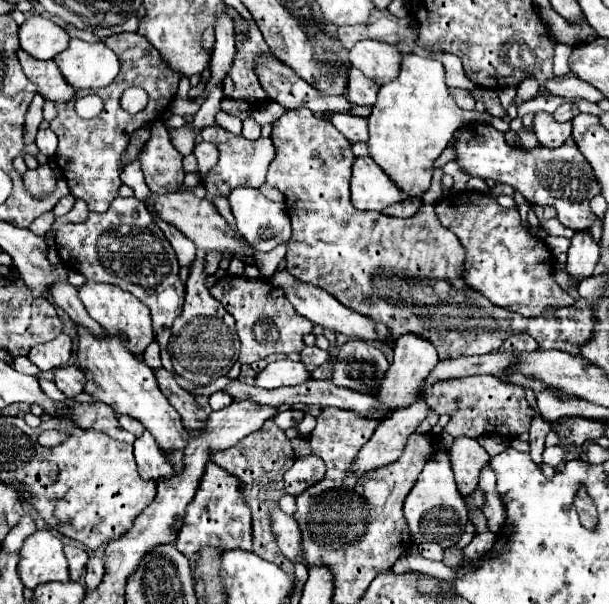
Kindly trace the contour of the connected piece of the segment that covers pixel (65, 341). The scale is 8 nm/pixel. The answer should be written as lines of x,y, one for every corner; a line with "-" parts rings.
61,333
57,335
53,341
47,341
47,343
41,343
37,347
33,347
29,351
29,359
41,369
41,371
47,371
47,369
57,369
57,367
63,367
67,365
69,357
71,357
71,337

